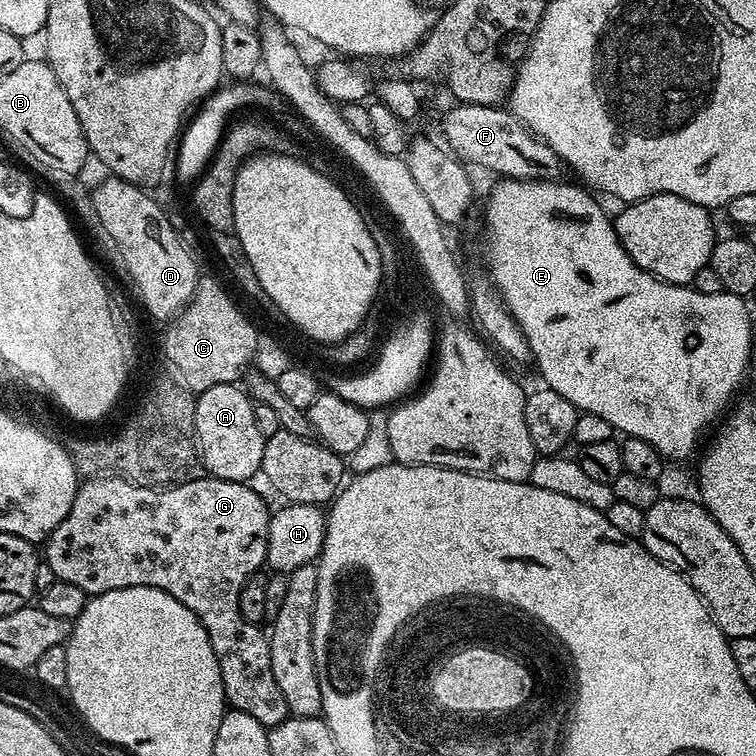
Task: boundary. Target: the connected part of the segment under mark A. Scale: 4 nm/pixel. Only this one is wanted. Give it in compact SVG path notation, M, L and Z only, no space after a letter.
M239 383L235 384L219 384L218 386L210 386L210 390L199 393L196 396L196 447L199 448L199 458L202 461L202 468L209 476L217 476L220 480L229 480L230 482L238 482L239 484L251 481L251 476L254 477L259 473L262 466L262 450L264 449L265 436L262 434L262 430L258 430L258 422L254 422L254 410L252 409L254 400L251 395L248 396L240 389Z

